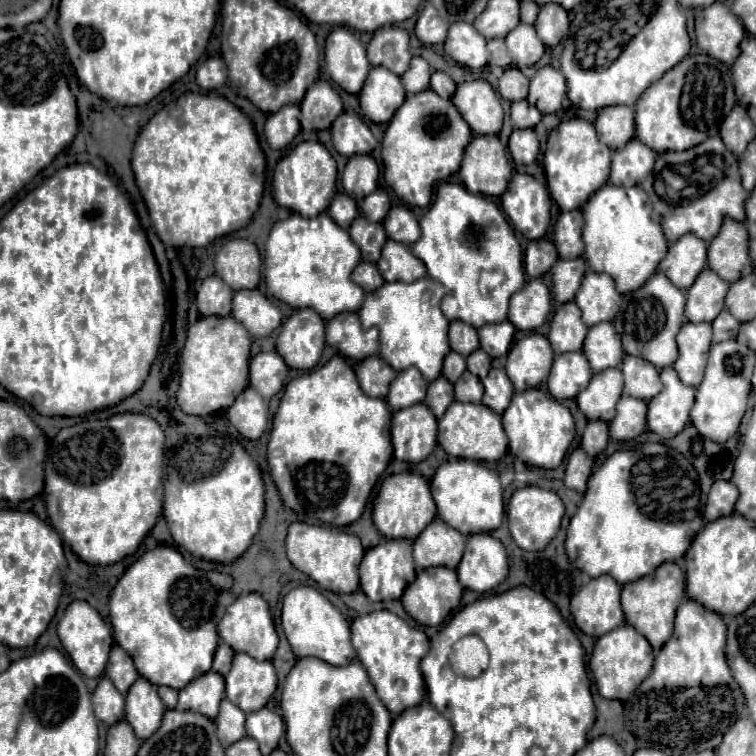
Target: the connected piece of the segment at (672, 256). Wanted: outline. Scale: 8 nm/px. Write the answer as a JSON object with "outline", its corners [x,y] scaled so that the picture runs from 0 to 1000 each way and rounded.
{"outline":[[[905,310],[897,320],[886,323],[881,341],[873,347],[870,360],[881,362],[892,378],[910,384],[923,362],[934,354],[937,323],[918,310]]]}

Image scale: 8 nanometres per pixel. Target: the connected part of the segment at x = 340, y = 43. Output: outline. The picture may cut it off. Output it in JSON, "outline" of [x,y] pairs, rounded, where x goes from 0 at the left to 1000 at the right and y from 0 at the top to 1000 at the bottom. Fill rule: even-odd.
{"outline":[[[444,37],[431,50],[431,95],[458,122],[474,124],[489,95],[484,61],[460,37]]]}

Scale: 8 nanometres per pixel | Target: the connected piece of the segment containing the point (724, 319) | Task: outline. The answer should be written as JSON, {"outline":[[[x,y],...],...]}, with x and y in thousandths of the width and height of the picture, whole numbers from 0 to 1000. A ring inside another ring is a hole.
{"outline":[[[958,407],[955,415],[950,415],[950,421],[942,426],[942,434],[944,434],[944,452],[955,452],[955,450],[974,447],[979,426]]]}

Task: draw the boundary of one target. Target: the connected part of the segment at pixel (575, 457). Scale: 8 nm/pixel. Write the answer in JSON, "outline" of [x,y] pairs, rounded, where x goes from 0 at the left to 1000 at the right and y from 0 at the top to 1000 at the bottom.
{"outline":[[[762,593],[754,601],[751,614],[749,614],[749,630],[746,630],[749,646],[757,646],[770,653],[775,648],[780,627],[783,627],[783,616],[786,616],[786,608],[770,593]]]}

